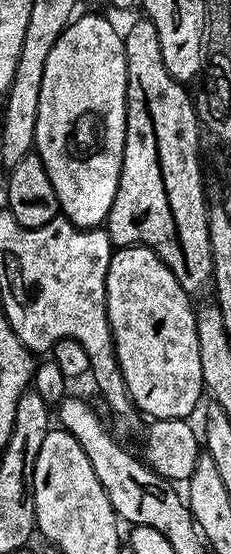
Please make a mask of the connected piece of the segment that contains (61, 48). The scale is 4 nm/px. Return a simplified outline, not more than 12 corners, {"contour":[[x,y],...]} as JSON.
{"contour":[[121,30],[54,43],[34,151],[60,213],[103,226],[126,139]]}

